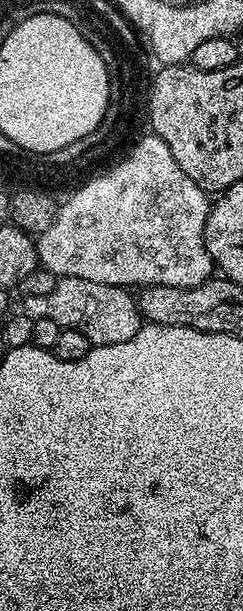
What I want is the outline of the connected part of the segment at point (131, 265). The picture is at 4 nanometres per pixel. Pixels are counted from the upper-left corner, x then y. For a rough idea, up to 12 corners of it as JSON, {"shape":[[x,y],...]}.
{"shape":[[160,137],[58,206],[56,278],[188,289],[208,194]]}

